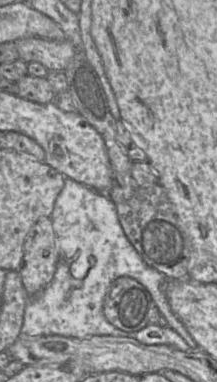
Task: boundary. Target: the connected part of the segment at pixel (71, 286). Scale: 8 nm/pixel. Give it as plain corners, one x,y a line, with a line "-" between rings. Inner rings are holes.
66,178
64,187
56,198
50,218
56,236
59,260
52,281
38,295
29,298
24,312
20,339
42,335
60,335
79,339
93,336
114,336
135,339
145,345
168,345
183,352
199,349
197,342
170,307
165,293
165,286
169,279
149,267
130,243
119,222
116,205
108,194
98,193
86,185
-
119,277
131,277
141,283
151,294
156,307
167,320
169,327
149,324
138,332
126,332
112,325
104,315
104,299
111,284

